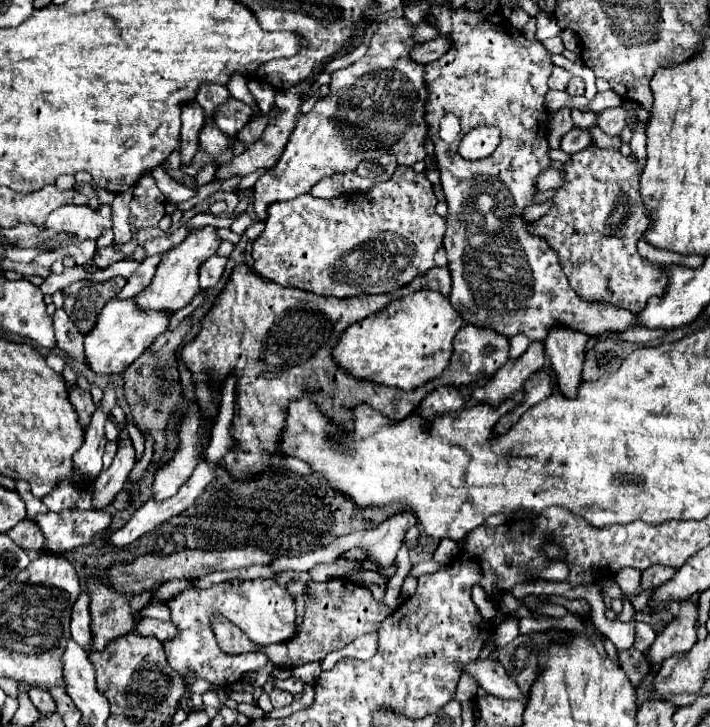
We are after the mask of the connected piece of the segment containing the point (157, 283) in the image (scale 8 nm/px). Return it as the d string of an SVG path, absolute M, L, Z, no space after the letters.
M205 226L199 228L197 232L187 234L187 238L171 248L167 254L161 256L161 262L157 266L157 272L151 280L151 284L137 294L137 298L133 298L133 302L137 304L137 308L145 308L145 310L165 310L165 312L177 312L181 308L185 308L195 294L199 294L199 266L217 252L217 246L221 244L221 240L215 236L215 228Z

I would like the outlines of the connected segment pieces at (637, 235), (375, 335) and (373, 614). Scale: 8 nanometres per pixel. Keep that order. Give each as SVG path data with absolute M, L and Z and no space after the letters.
M591 144L571 154L561 172L565 182L553 196L551 212L527 224L529 234L545 238L549 248L557 252L569 286L581 300L607 302L639 312L649 296L665 292L669 278L657 264L641 260L637 252L637 242L653 226L653 216L645 210L639 194L641 170L637 168L637 158Z
M421 290L401 300L393 300L381 312L351 324L341 334L337 346L333 348L333 360L341 370L345 370L357 380L369 380L369 382L383 384L389 388L399 388L399 390L415 390L427 384L429 380L441 376L441 372L447 368L451 360L451 342L453 342L453 336L457 334L457 328L461 326L465 326L465 322L461 320L461 316L457 316L455 308L449 304L445 296L433 290Z
M341 578L323 582L323 584L311 582L309 596L305 596L305 604L307 608L305 608L305 620L303 620L301 634L289 642L271 644L263 648L269 660L277 668L293 670L307 662L315 662L315 660L321 662L329 652L347 646L351 640L363 634L369 634L369 632L377 632L381 622L391 614L385 604L381 608L381 604L373 600L367 588L353 584L351 580L341 580Z

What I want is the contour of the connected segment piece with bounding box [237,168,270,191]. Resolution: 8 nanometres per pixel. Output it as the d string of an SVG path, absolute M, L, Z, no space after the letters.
M259 169L256 170L254 173L248 174L247 176L244 176L238 185L237 189L240 191L248 190L249 188L253 188L255 185L256 180L265 172L268 172L270 169Z

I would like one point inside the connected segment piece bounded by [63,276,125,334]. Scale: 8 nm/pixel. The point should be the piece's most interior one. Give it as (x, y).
(83, 300)

